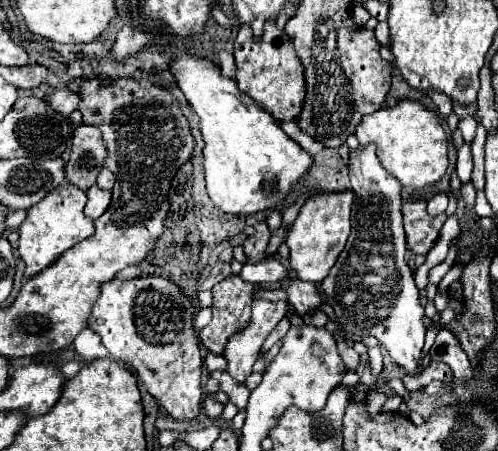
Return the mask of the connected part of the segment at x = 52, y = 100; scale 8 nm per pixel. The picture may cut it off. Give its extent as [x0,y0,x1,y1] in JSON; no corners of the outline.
[46,87,80,115]

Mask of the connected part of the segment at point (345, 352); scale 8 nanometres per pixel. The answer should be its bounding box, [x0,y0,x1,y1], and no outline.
[338,337,360,369]

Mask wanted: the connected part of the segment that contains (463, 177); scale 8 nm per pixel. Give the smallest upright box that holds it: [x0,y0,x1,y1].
[456,143,473,184]

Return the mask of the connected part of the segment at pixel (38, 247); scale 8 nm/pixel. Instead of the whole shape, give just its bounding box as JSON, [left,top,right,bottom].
[18,183,94,277]

